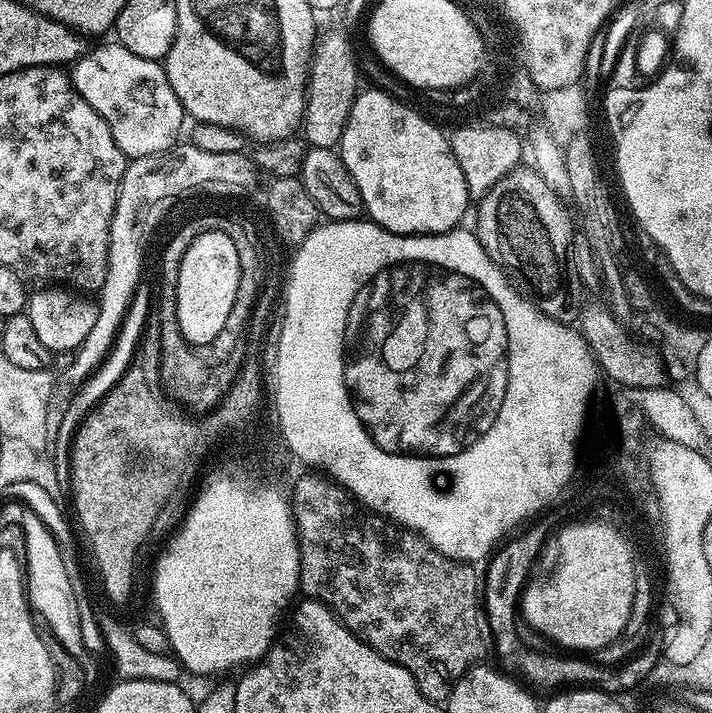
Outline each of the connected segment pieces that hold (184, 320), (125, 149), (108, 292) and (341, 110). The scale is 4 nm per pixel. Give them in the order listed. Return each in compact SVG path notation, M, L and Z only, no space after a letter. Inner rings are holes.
M204 236L193 246L192 252L186 254L184 273L178 277L178 286L174 289L175 323L191 345L208 344L218 338L234 306L239 276L235 244L225 242L224 236Z
M119 42L87 51L71 69L76 93L110 126L114 142L125 158L137 160L146 154L158 154L177 143L180 127L186 121L182 102L170 86L159 60L138 58Z
M108 248L106 282L102 282L98 293L94 330L90 330L90 334L86 334L86 338L69 359L73 360L69 362L68 369L64 372L64 384L69 390L79 388L108 356L109 350L116 341L116 335L120 332L122 322L126 318L128 307L134 298L136 288L142 283L140 271L145 271L145 268L145 257L141 248Z
M321 31L312 46L312 61L308 64L308 87L304 93L304 119L302 121L303 139L311 147L335 149L342 138L342 130L348 121L352 103L356 100L356 56L352 53L352 44L340 32Z

